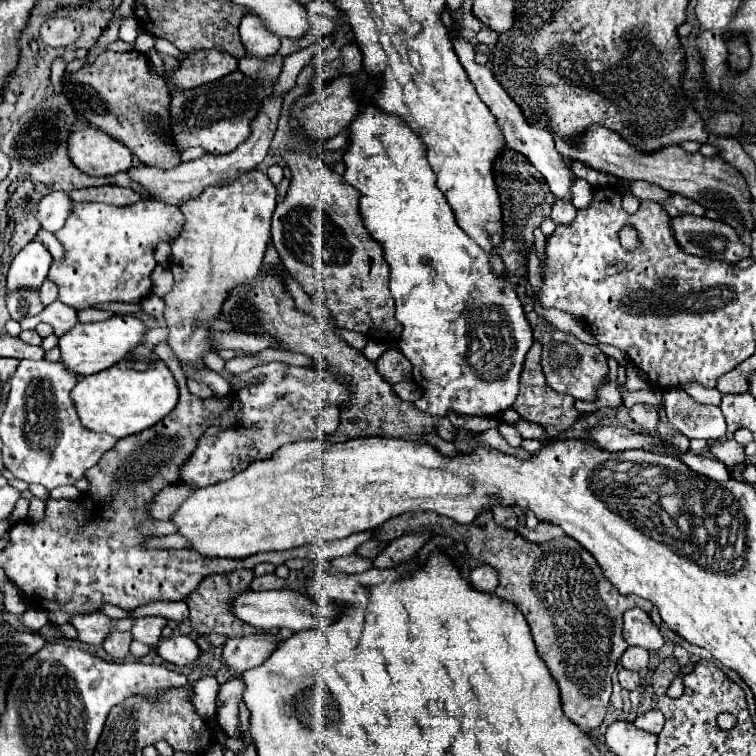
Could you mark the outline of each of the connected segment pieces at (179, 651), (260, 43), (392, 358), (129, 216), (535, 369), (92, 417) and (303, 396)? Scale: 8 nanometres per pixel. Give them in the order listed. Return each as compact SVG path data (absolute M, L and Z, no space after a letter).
M174 635L174 637L162 639L156 647L156 653L164 661L170 661L170 663L176 663L176 665L190 665L192 661L198 659L200 649L190 637Z
M246 15L240 23L240 39L246 55L250 57L272 57L280 49L280 37L264 27L264 21L256 15Z
M390 349L386 351L378 361L376 361L378 373L388 381L388 383L402 383L412 379L412 365L410 361L398 351Z
M140 199L128 207L114 207L106 203L74 203L74 209L64 223L64 227L56 233L58 241L66 249L64 261L54 261L48 273L48 279L58 285L60 301L74 307L76 311L94 307L98 303L122 301L122 303L140 303L150 293L150 273L156 267L154 247L162 241L172 241L182 227L184 215L174 205L162 205L150 199Z
M536 341L536 343L530 347L530 351L526 353L524 371L522 371L522 385L520 385L518 401L514 401L512 409L516 409L522 419L542 425L542 427L546 429L548 437L554 439L554 437L558 437L564 429L572 427L572 423L580 417L580 413L574 409L574 397L550 389L550 385L546 383L542 365L540 365L540 353L542 353L542 347L540 347L538 341Z
M138 345L126 359L110 369L80 377L72 389L72 399L82 425L116 439L154 427L154 423L162 421L176 407L178 397L178 385L168 365L146 345Z
M272 361L256 365L236 377L246 383L246 395L250 395L250 401L246 401L246 407L242 407L240 411L240 419L246 417L250 403L250 423L236 423L240 427L228 429L208 429L198 439L198 445L190 459L180 467L178 485L200 489L220 483L222 479L228 479L252 461L266 461L286 443L314 439L318 411L328 405L338 407L346 399L344 385L320 367L294 367L288 363Z

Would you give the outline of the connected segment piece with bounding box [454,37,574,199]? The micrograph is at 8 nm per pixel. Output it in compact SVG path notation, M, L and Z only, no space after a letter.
M458 37L458 39L454 41L454 49L456 49L456 55L458 55L460 63L464 65L466 73L468 73L468 79L476 85L476 91L478 91L480 99L490 107L490 111L492 111L494 117L498 119L498 125L502 127L502 133L504 133L504 139L506 139L506 145L508 145L510 149L514 149L516 153L522 153L522 155L546 177L548 187L550 187L550 191L552 191L556 197L560 197L560 199L570 199L568 187L570 187L570 183L574 181L574 175L572 175L570 167L564 165L564 157L562 157L560 153L556 153L556 149L554 149L554 139L550 137L550 133L544 131L544 129L540 129L540 127L536 127L536 125L532 125L532 123L526 119L524 111L512 101L512 97L502 89L502 85L498 85L498 81L496 81L496 77L494 77L494 73L492 73L490 69L486 69L484 65L476 65L476 63L474 63L474 47L472 47L470 43L466 43L462 37Z

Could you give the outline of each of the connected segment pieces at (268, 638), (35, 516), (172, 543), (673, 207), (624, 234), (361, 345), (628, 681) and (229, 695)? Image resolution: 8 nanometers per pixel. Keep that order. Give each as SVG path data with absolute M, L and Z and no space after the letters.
M254 633L248 637L228 639L222 651L222 661L232 667L236 673L264 663L270 653L280 645L280 639L270 633Z
M32 497L30 499L30 511L28 511L28 519L32 523L40 523L46 517L46 503L42 499Z
M171 534L162 537L151 537L145 540L144 544L151 549L188 548L188 541L178 534Z
M672 195L670 197L670 201L666 203L666 213L670 215L670 217L678 217L678 215L696 215L696 217L702 217L702 215L706 215L706 209L700 205L700 203L696 203L696 201L690 201L688 197L682 197L682 195Z
M626 225L626 227L619 232L619 240L626 251L636 251L636 249L640 247L638 231L636 231L632 225Z
M334 326L334 330L346 341L346 343L355 349L363 350L368 342L367 337L364 337L361 333L348 331L338 326Z
M624 669L624 671L620 671L618 681L620 681L622 689L628 689L628 691L632 691L632 689L640 687L640 675L638 675L636 671L626 671L626 669Z
M234 677L226 683L220 685L218 691L218 723L220 727L226 731L228 737L240 739L242 737L242 727L240 727L240 711L238 705L242 703L242 693L244 693L246 685L242 679Z

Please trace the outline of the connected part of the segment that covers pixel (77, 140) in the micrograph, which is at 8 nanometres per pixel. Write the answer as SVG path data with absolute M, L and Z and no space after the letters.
M92 125L84 131L70 133L68 149L74 165L94 177L128 171L134 165L132 153L124 143Z

